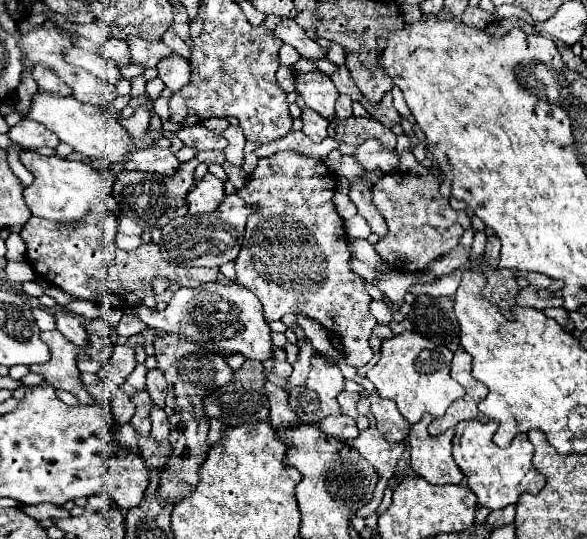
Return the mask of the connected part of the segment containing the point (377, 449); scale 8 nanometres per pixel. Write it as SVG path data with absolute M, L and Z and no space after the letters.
M365 429L365 431L359 433L359 437L347 439L345 443L349 447L357 449L373 465L373 469L379 475L379 481L377 481L377 487L373 491L371 501L357 511L359 517L367 517L369 513L373 513L379 507L379 503L383 499L383 489L387 487L387 481L393 475L393 469L395 469L395 465L401 457L405 445L403 443L393 445L393 443L385 441L385 437L377 429Z

